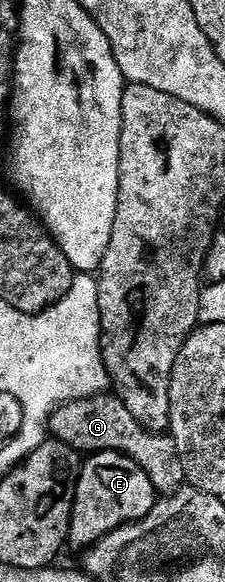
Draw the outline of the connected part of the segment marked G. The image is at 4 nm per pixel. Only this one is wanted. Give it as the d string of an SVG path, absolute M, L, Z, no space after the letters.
M117 395L89 396L83 400L74 400L70 404L63 404L50 417L48 432L51 437L56 438L57 443L66 444L79 454L119 452L128 458L132 458L132 462L136 462L136 466L140 466L140 470L144 470L144 474L148 474L154 491L159 497L173 496L175 492L179 492L186 484L184 462L180 462L180 454L176 450L176 442L173 438L168 434L149 432L147 428L140 426L140 422L136 422L136 418L132 418L131 412L128 411L128 406L124 406L124 402L118 399Z

